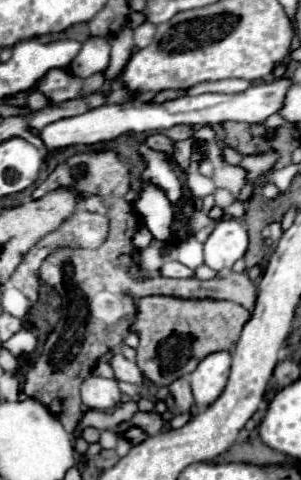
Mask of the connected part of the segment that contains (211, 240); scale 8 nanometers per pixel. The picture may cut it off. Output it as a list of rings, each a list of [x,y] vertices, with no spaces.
[[[221,220],[205,242],[205,264],[217,272],[229,270],[247,252],[247,230],[241,220]]]

